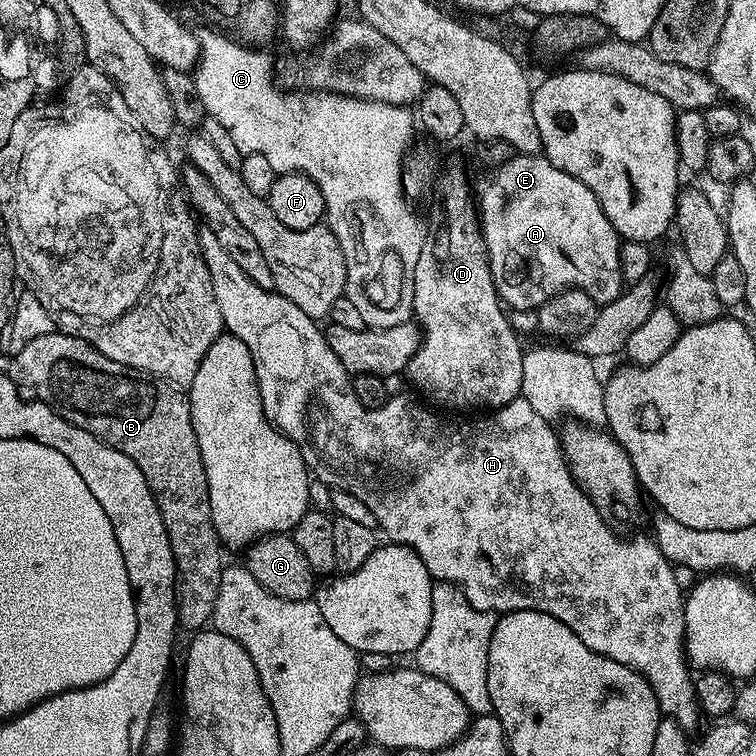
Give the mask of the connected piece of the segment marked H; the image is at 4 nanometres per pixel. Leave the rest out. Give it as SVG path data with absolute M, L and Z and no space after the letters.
M204 226L199 229L199 234L200 253L210 270L210 282L214 290L214 298L218 298L218 310L222 310L224 327L231 335L242 338L242 342L246 342L246 350L250 350L250 358L254 358L254 374L258 382L264 413L284 435L292 439L294 446L298 446L305 466L315 479L321 480L333 490L349 492L354 494L354 498L366 502L370 514L374 514L379 531L383 535L385 532L388 535L385 537L391 543L404 544L407 548L412 548L414 554L422 558L433 581L455 584L460 589L460 593L470 602L470 606L474 606L478 611L503 614L533 608L550 614L558 618L558 622L570 626L570 630L574 630L574 634L582 638L582 642L591 652L597 652L614 662L627 664L629 668L641 672L648 680L648 685L652 687L656 701L660 704L661 713L667 719L676 720L685 730L692 730L692 727L702 720L701 710L696 704L694 676L693 673L688 673L688 660L684 657L685 593L682 588L680 592L680 584L676 581L677 569L665 558L662 550L658 550L655 539L645 535L646 537L632 536L629 540L623 540L608 529L607 522L600 517L603 516L601 509L593 506L592 499L581 490L576 479L573 478L572 471L564 460L564 452L560 448L557 429L549 421L544 420L542 414L538 414L538 410L530 406L530 402L526 402L523 398L515 400L487 414L477 415L480 416L477 420L451 420L448 416L439 416L438 413L423 408L418 401L411 400L408 396L393 395L379 406L364 405L354 394L352 376L342 366L342 362L338 362L334 350L330 350L324 337L324 328L317 321L302 314L302 310L298 310L294 302L290 302L279 292L250 282L250 278L246 278L246 274L242 274L242 269L234 263L234 258L230 258L230 253L218 243L214 230Z

